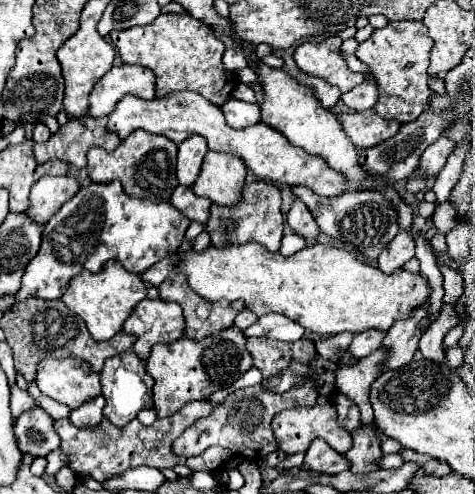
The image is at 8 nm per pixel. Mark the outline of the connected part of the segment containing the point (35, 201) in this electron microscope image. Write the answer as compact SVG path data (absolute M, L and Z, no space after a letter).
M43 176L31 188L31 206L27 214L35 218L35 222L45 224L55 210L67 200L71 200L79 192L81 184L73 176Z

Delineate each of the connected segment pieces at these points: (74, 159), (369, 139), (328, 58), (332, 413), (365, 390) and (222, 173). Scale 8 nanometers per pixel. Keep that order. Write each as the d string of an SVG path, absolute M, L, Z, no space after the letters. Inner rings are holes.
M107 116L103 118L79 118L69 120L61 126L51 140L45 144L33 144L33 154L39 164L49 160L63 160L75 168L87 166L87 150L91 146L101 146L105 150L115 150L119 146L119 136L107 130Z
M363 110L355 114L339 114L337 116L343 128L347 130L347 136L359 146L359 150L373 148L391 136L397 134L399 122L387 122L375 114L375 110Z
M329 36L323 42L305 42L297 46L295 62L303 72L319 76L329 84L337 86L341 92L347 92L359 86L365 78L363 74L351 72L345 60L341 60L339 56L341 42L343 40L339 36Z
M317 404L317 406L311 406L311 408L303 406L303 408L283 410L273 418L271 426L273 426L275 438L279 442L279 450L283 450L285 454L305 452L315 438L323 438L337 452L347 452L351 448L351 434L337 424L337 410L331 404L325 404L325 406Z
M375 350L361 362L343 364L335 370L335 386L341 394L351 398L361 410L361 422L373 420L373 408L369 402L369 386L383 372L383 350Z
M209 150L193 190L195 194L205 196L215 204L233 206L241 198L245 174L247 166L239 156Z

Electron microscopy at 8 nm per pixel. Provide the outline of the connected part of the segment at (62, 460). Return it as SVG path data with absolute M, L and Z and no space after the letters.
M57 448L57 450L53 450L53 452L47 456L47 462L49 462L49 464L47 464L47 470L45 470L45 472L47 472L47 474L57 474L63 466L69 464L69 458L67 458L67 454L65 454L63 450Z

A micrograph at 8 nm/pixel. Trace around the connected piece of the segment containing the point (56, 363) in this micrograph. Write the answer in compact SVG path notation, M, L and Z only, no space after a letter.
M75 356L61 360L45 358L39 362L35 384L43 394L69 408L79 408L101 394L101 374Z

